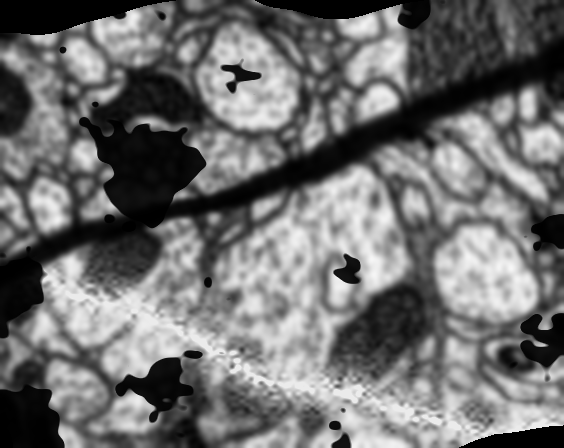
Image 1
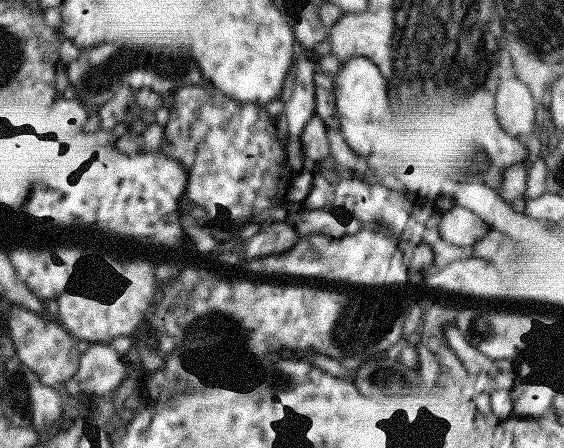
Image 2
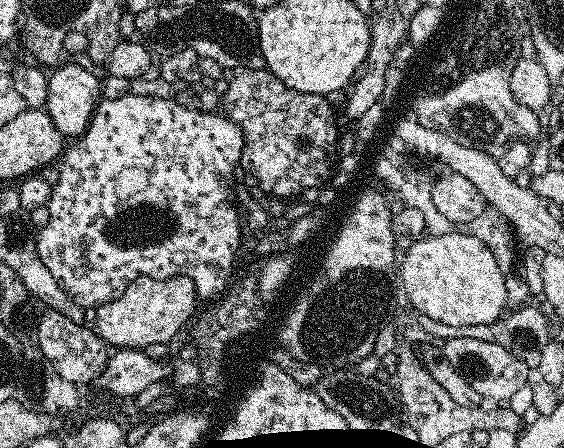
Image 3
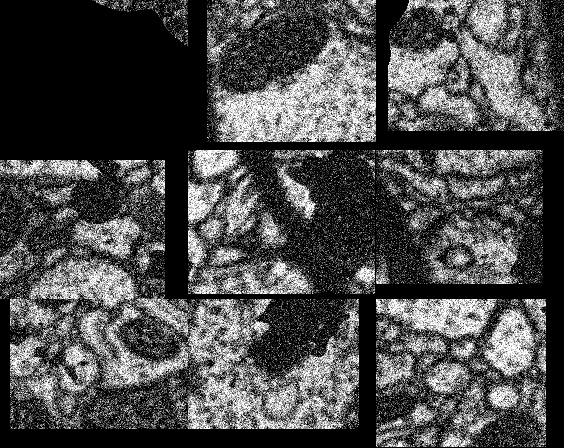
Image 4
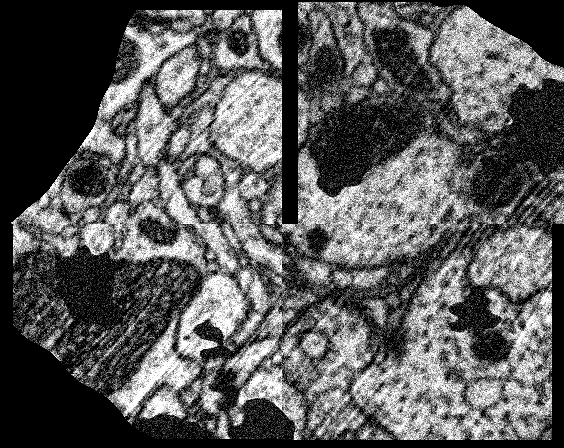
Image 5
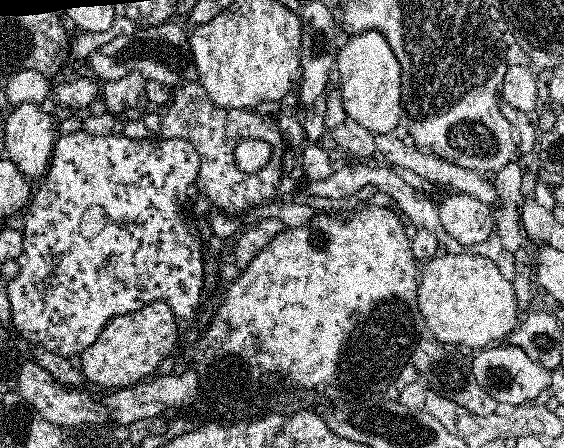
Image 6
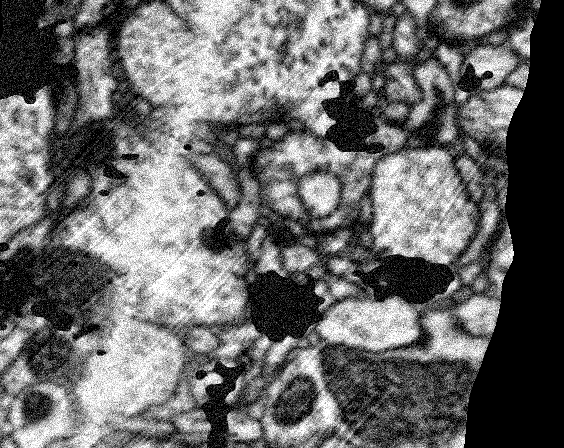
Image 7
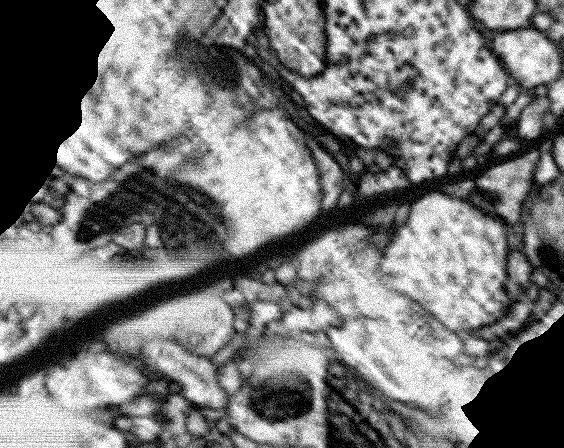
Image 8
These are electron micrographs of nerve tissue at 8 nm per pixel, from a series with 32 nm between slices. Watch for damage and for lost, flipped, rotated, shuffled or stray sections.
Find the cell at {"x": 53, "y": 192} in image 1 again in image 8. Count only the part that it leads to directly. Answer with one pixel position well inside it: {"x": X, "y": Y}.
{"x": 531, "y": 58}

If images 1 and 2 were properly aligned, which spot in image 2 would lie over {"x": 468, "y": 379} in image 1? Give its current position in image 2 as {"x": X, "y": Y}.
{"x": 439, "y": 348}

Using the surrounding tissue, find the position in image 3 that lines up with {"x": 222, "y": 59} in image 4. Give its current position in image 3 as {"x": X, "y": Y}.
{"x": 393, "y": 297}

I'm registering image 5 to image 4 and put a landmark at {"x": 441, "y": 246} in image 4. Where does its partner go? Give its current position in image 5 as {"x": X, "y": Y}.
{"x": 306, "y": 329}

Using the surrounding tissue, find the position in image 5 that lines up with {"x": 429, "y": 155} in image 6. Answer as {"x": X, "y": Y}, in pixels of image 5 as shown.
{"x": 198, "y": 232}

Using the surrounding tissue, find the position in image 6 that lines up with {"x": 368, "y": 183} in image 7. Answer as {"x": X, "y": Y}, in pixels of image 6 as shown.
{"x": 237, "y": 113}

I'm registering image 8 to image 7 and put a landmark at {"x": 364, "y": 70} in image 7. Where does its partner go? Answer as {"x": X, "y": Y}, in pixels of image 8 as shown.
{"x": 478, "y": 132}

